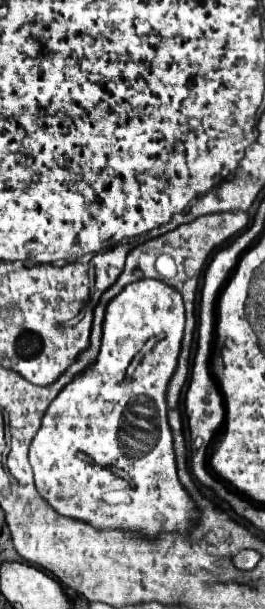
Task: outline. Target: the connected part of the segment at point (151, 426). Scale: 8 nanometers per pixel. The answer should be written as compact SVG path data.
M159 279L135 281L107 305L99 361L57 395L29 449L35 487L59 515L83 521L99 531L117 529L149 539L173 531L189 535L199 525L197 505L177 477L173 433L167 421L167 385L177 367L183 329L183 297Z

